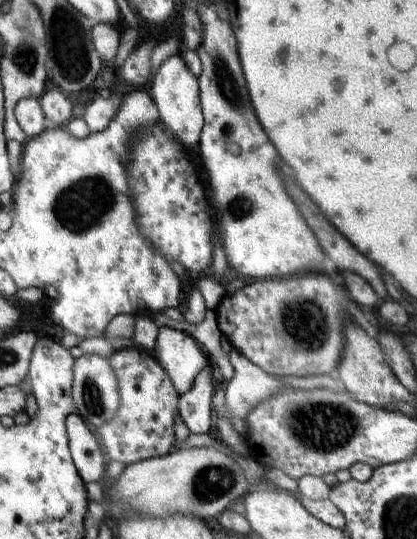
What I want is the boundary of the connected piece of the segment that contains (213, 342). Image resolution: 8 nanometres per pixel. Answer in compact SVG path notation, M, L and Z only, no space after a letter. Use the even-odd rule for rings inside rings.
M207 310L204 322L196 326L189 324L186 320L170 319L162 313L158 313L153 321L158 328L170 327L187 332L196 342L199 342L200 347L209 358L210 365L218 367L224 382L229 381L234 376L234 369L230 364L228 354L222 350L220 345L222 334L216 324L215 311Z

